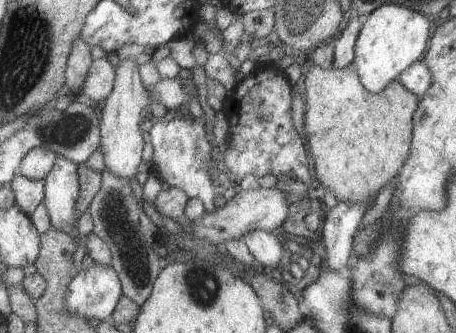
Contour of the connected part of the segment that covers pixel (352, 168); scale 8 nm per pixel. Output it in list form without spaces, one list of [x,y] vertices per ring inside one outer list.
[[[306,62],[304,72],[304,132],[308,134],[308,152],[314,158],[314,180],[332,190],[340,202],[366,204],[370,198],[376,202],[380,190],[400,174],[410,154],[418,96],[398,80],[380,94],[368,92],[354,66],[322,68]]]

